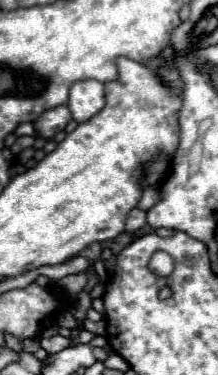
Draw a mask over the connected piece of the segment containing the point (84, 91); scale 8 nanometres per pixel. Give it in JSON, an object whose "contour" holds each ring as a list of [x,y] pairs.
{"contour":[[[87,79],[79,81],[71,87],[69,95],[69,109],[73,113],[73,119],[77,123],[89,121],[93,115],[97,115],[105,107],[105,93],[103,83]]]}

